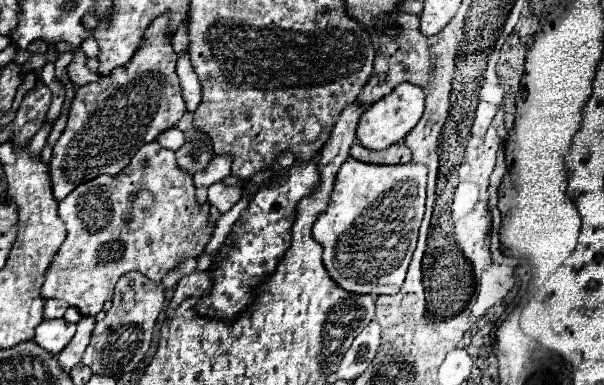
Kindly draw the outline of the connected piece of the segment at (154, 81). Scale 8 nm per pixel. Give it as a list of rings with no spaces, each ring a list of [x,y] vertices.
[[[167,16],[155,18],[141,48],[127,66],[77,90],[67,128],[53,146],[49,162],[55,200],[63,200],[79,184],[101,174],[117,176],[131,162],[139,146],[155,142],[161,132],[173,128],[185,114],[185,102],[175,74],[177,54],[173,52],[165,28]]]

